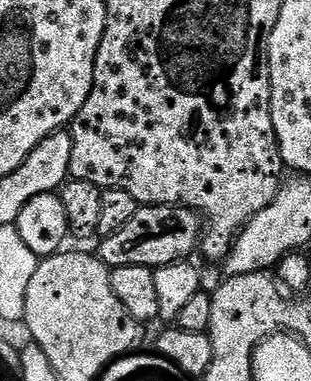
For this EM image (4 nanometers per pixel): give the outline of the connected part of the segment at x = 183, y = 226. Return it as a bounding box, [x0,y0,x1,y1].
[97,206,201,270]

